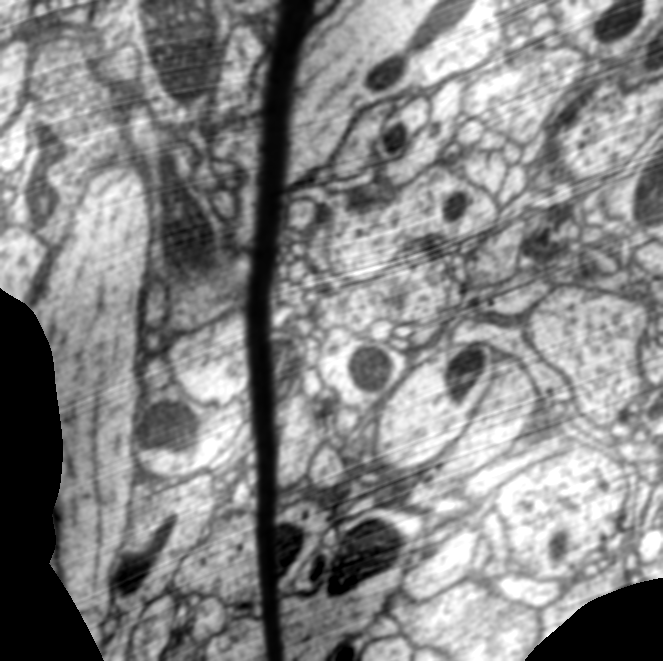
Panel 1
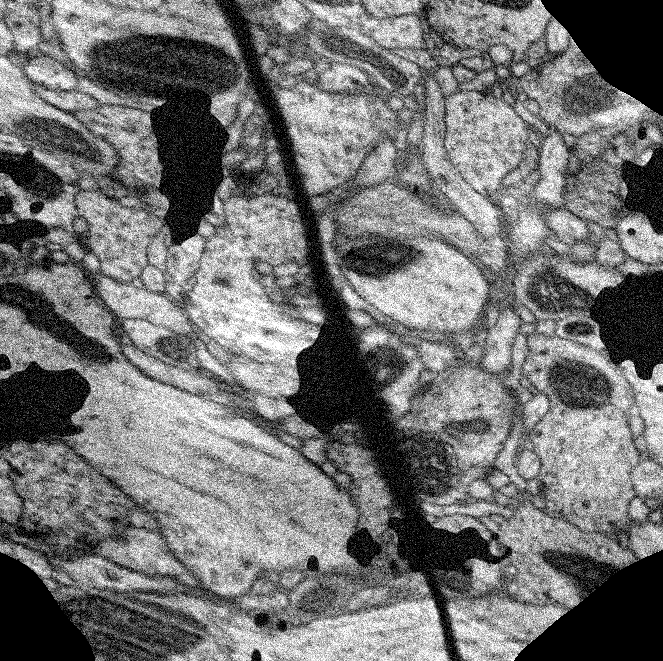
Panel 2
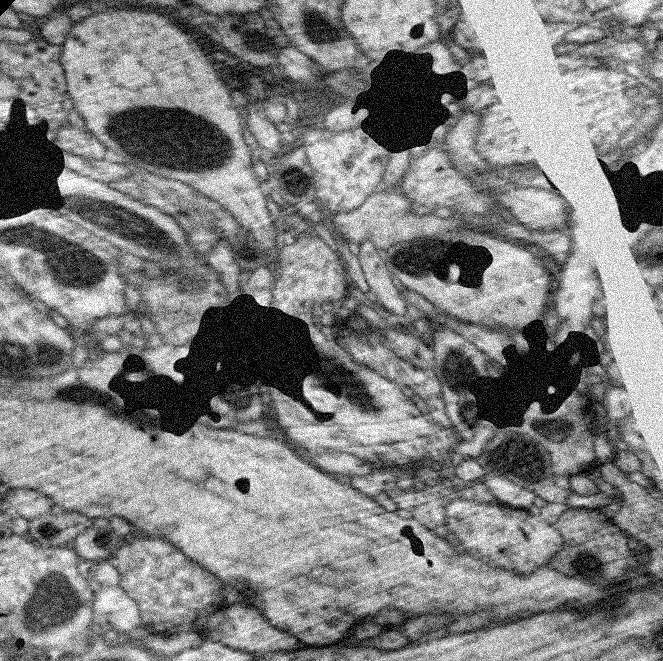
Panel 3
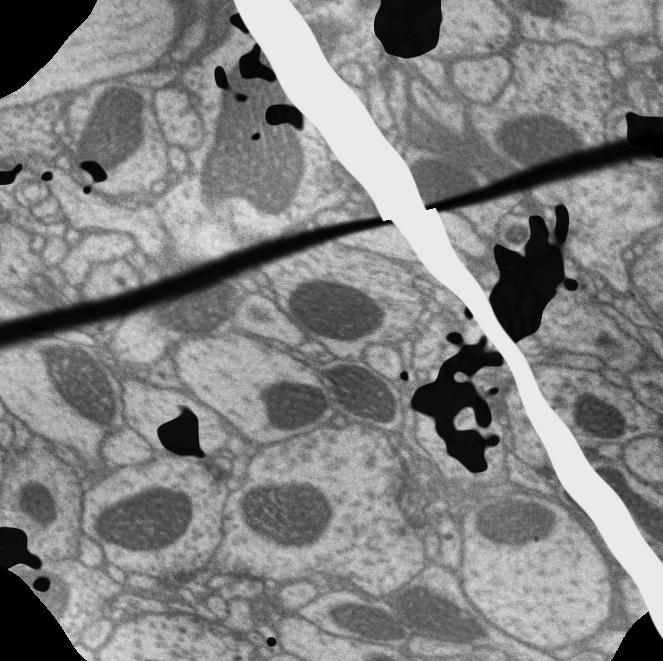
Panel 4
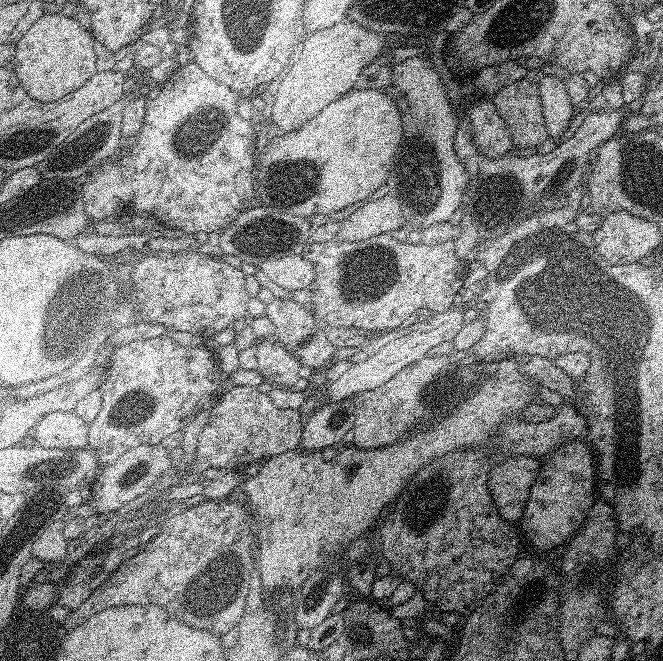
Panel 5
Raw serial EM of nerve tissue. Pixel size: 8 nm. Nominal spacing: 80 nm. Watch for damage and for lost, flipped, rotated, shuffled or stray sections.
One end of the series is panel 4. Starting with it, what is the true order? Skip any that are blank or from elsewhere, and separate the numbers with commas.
4, 5, 1, 2, 3

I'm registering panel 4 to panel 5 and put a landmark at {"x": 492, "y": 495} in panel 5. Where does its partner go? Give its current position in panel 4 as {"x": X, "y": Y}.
{"x": 505, "y": 86}

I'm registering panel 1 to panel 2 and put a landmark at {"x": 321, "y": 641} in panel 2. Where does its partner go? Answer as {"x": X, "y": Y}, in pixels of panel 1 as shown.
{"x": 132, "y": 217}

